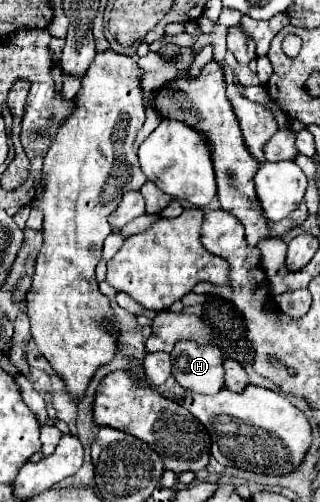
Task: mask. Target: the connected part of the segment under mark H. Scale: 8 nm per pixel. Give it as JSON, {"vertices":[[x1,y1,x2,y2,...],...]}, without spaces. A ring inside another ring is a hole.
{"vertices":[[177,341,171,353,173,377,187,391,217,393,223,381,223,355,215,345,197,345,195,341]]}

